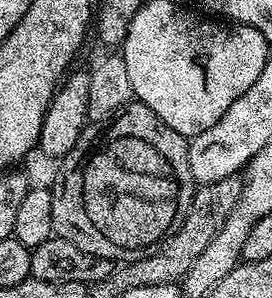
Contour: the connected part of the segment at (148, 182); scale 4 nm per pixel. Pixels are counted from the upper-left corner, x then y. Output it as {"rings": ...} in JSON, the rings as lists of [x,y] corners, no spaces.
{"rings":[[[138,100],[128,102],[125,109],[116,114],[110,121],[88,124],[81,132],[77,144],[73,144],[70,152],[62,158],[60,166],[63,167],[59,170],[59,179],[56,180],[55,186],[53,185],[51,190],[54,237],[69,240],[69,244],[77,244],[77,248],[81,248],[81,252],[89,252],[93,256],[109,258],[115,264],[144,258],[152,250],[156,250],[172,230],[182,226],[183,218],[191,207],[193,179],[189,172],[189,160],[187,159],[188,145],[188,139],[183,138],[177,132],[173,132],[173,128],[166,126],[145,103]]]}

